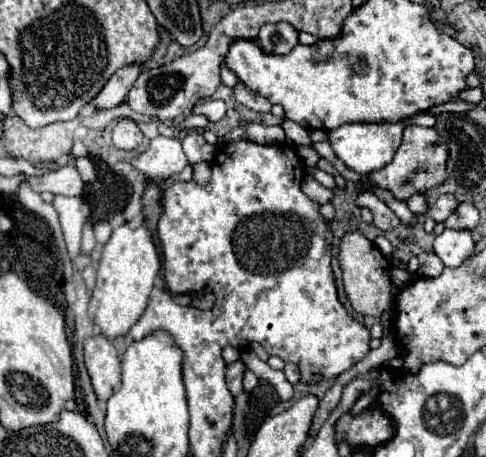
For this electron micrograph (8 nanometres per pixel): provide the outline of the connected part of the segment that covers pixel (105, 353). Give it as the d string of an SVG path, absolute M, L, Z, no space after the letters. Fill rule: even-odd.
M103 335L89 337L85 347L85 367L99 401L107 401L121 387L121 365L115 347Z

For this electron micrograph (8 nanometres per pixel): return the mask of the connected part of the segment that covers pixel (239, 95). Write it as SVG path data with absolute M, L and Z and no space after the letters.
M237 83L233 87L233 93L235 93L235 99L239 103L243 103L245 107L249 107L249 109L253 109L257 113L269 113L271 111L271 103L265 97L261 97L259 93L255 93L249 87L245 87L243 83Z

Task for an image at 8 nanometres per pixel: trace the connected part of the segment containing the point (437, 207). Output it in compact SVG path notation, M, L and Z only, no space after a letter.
M441 195L429 209L427 209L427 217L431 217L433 221L441 223L445 221L455 209L457 209L457 199L455 197L449 197L449 195Z

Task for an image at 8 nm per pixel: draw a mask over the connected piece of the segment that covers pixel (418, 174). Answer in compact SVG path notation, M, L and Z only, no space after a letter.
M409 125L405 127L403 133L403 141L401 147L397 149L393 161L379 169L373 171L371 175L367 175L367 179L363 181L363 185L379 185L389 189L399 201L405 201L407 197L411 197L413 193L423 193L439 183L445 181L447 173L445 173L445 163L447 163L447 145L445 141L437 135L435 129L429 127L417 127L417 125Z

